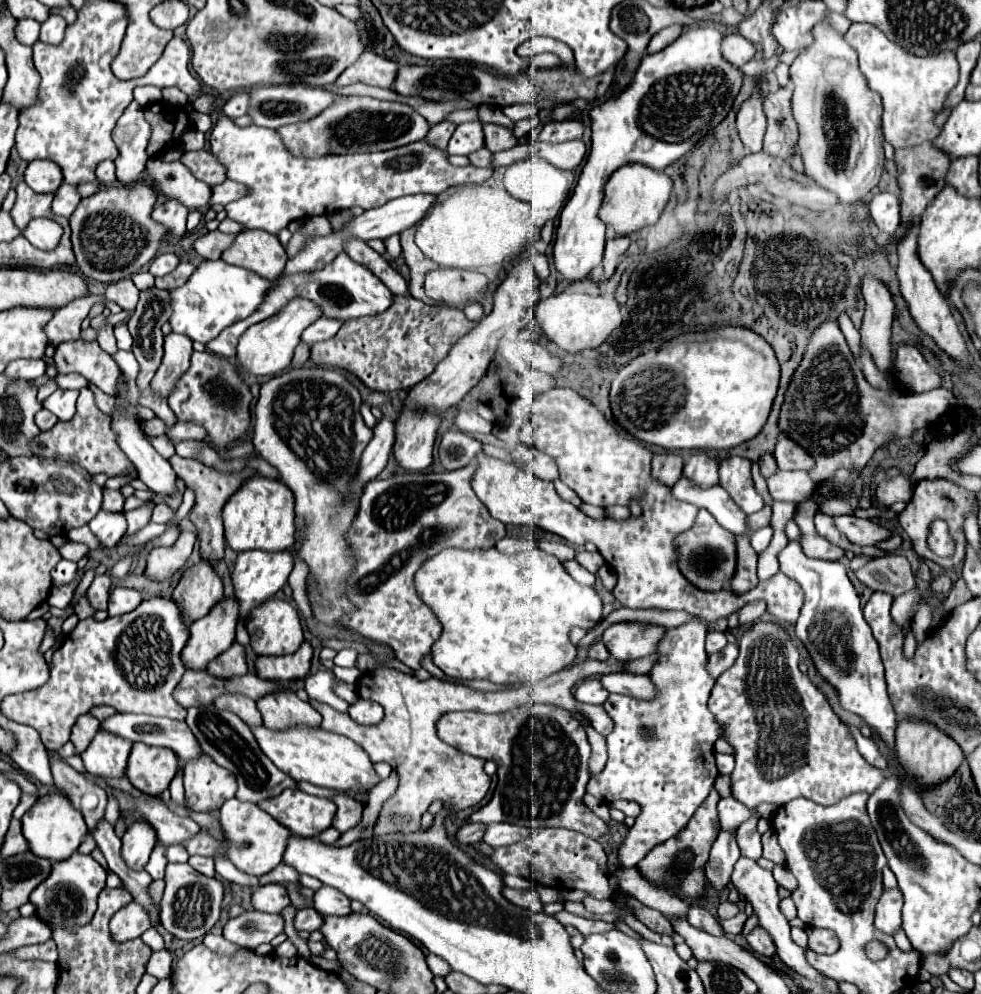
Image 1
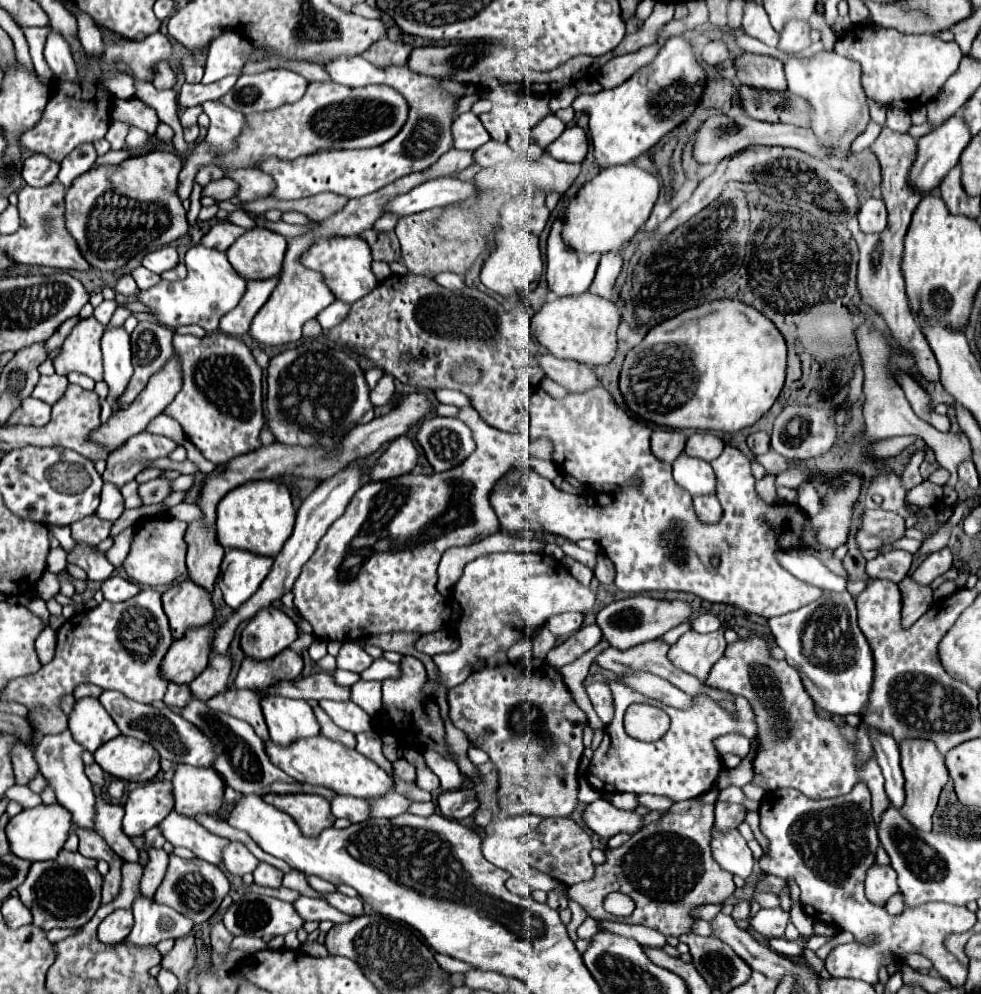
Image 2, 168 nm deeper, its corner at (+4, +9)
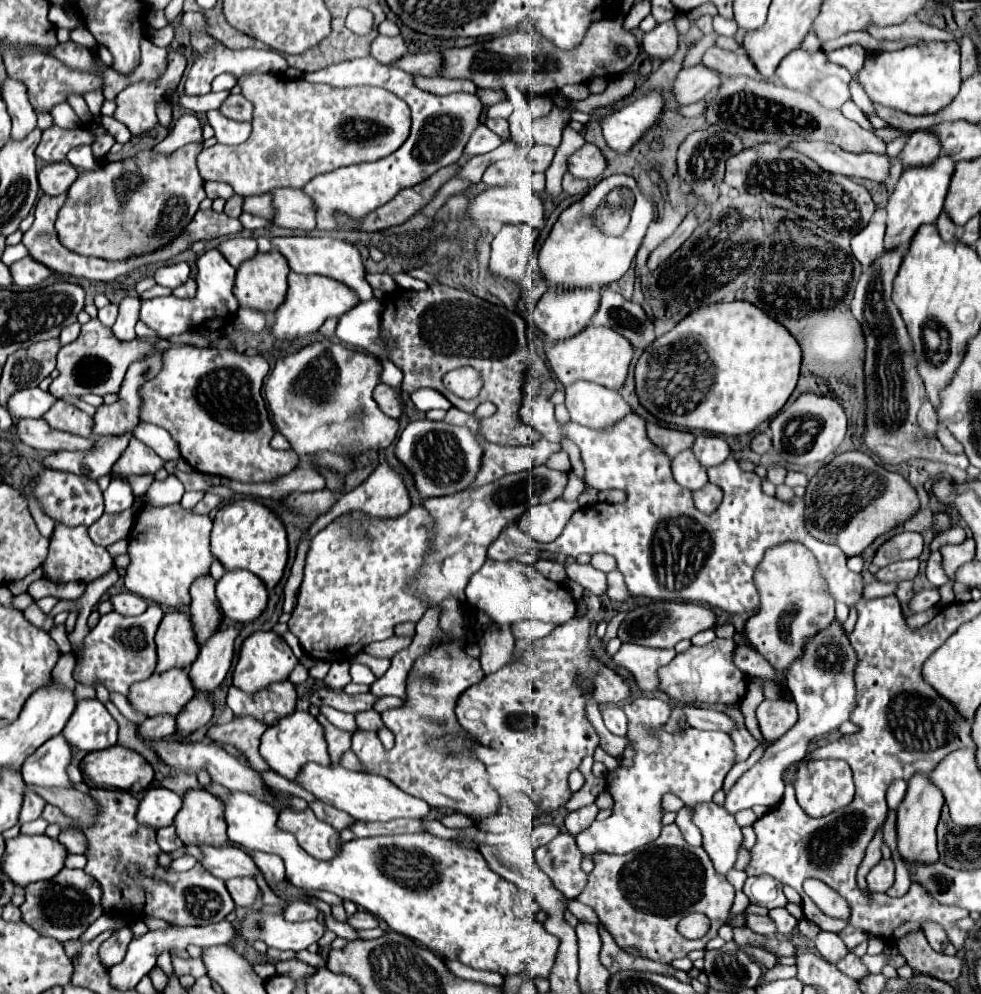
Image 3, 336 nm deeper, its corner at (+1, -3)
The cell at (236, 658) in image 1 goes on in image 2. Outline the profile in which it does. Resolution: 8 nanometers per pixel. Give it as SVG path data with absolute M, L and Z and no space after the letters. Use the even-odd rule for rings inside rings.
M211 655L207 669L189 683L193 697L207 701L207 699L223 693L227 687L229 673L231 673L229 655Z

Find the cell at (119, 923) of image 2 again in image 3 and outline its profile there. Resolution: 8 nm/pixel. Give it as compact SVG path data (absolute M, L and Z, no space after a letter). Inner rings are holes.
M122 927L122 929L114 931L112 937L100 945L100 959L102 959L104 967L112 967L124 959L130 939L132 939L132 929Z

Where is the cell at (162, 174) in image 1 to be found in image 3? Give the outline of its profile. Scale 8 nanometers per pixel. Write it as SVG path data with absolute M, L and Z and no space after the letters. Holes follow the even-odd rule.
M252 195L252 197L244 197L242 211L270 219L270 199L266 199L266 195Z

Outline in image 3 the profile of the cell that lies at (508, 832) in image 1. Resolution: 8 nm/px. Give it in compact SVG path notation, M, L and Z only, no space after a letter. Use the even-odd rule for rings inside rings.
M538 823L538 845L548 843L548 841L554 839L558 833L560 833L558 827L554 827L554 825L540 825L540 823Z

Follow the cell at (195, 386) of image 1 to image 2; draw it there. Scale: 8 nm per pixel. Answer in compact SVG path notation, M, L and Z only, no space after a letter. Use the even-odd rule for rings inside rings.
M223 331L207 333L205 337L175 333L173 349L181 365L183 387L163 413L179 421L185 437L215 465L225 465L233 457L259 449L259 433L265 425L261 403L263 371L251 349L241 339L223 335Z

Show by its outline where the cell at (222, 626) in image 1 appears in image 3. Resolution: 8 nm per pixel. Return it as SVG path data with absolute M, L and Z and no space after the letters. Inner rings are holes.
M174 667L164 673L154 673L146 681L134 683L130 689L130 703L146 717L160 713L178 715L194 693L196 689L190 685L188 669Z

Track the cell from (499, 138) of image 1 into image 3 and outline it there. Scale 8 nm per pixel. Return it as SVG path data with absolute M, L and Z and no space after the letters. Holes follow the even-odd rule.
M488 119L488 121L486 121L486 127L488 127L490 131L494 131L498 137L502 137L504 141L508 141L510 133L508 133L508 123L506 123L504 119Z

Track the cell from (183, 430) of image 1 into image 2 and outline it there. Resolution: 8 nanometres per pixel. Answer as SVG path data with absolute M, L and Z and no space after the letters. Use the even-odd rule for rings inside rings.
M139 433L127 439L125 445L109 453L107 469L103 473L103 481L111 481L117 487L133 481L137 473L141 473L151 461L167 457L177 445L161 435L153 433Z

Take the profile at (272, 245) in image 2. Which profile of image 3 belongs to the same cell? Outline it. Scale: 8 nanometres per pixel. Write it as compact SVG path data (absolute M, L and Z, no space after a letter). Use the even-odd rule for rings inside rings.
M272 249L268 253L256 253L252 259L244 261L238 269L236 269L236 289L234 289L234 295L236 299L240 301L240 307L254 307L258 311L276 311L276 307L282 303L286 291L288 291L288 285L286 285L286 275L290 273L290 267L288 267L288 261L286 257Z

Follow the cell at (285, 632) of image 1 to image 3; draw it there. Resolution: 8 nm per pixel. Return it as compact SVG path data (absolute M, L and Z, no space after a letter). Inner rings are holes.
M256 631L242 643L240 659L234 669L234 685L246 693L256 693L256 691L260 691L260 687L268 687L274 681L288 679L288 675L296 667L296 663L298 663L298 659L282 635L278 635L274 631Z

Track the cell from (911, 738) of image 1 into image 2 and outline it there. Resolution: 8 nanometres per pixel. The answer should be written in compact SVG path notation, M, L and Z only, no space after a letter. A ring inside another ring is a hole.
M907 739L899 745L899 749L901 749L901 769L905 775L905 803L899 811L913 827L919 827L919 831L931 831L931 815L937 807L941 789L949 781L943 755L937 751L935 743L923 739Z

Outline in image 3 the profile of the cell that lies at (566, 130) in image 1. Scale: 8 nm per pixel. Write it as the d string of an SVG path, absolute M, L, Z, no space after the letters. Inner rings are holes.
M532 145L530 149L530 165L532 171L546 171L548 165L552 163L556 147L552 145Z

